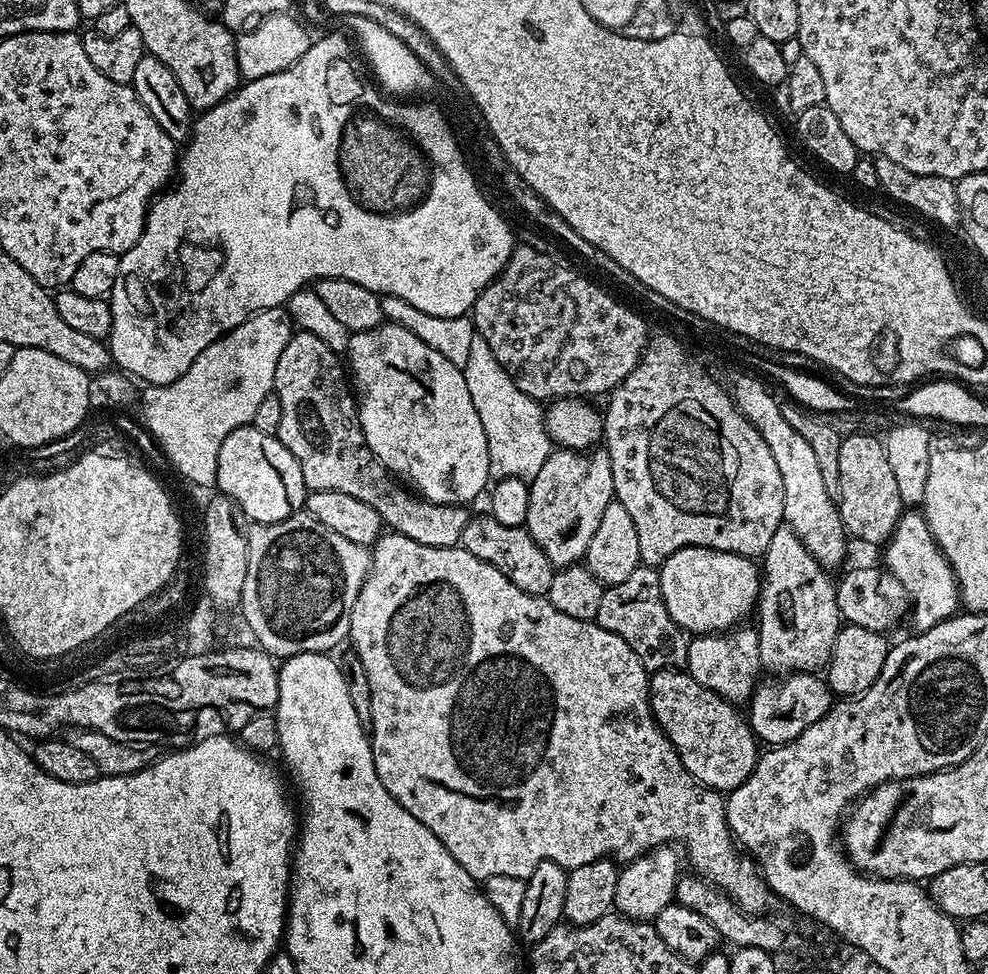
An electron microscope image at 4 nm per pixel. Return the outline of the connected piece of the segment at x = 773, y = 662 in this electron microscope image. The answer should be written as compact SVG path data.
M782 526L770 538L762 557L762 579L758 601L758 650L761 669L779 674L827 669L834 642L842 627L836 601L836 584L829 573L802 546L798 534Z

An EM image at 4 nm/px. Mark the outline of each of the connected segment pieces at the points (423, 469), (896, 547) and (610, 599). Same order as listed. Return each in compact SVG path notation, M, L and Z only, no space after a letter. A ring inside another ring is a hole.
M385 322L374 326L372 330L362 330L349 335L346 364L350 369L350 376L354 381L355 391L358 393L360 425L364 431L366 442L370 446L370 450L376 455L376 459L392 473L393 477L399 478L405 485L415 489L425 500L435 504L468 506L471 505L471 500L478 499L480 495L481 499L485 495L486 489L490 484L488 474L490 470L490 454L486 446L486 430L482 430L482 418L478 418L478 410L474 410L474 402L470 398L470 390L466 390L464 373L461 369L454 366L454 362L446 362L446 358L442 358L442 354L438 354L438 350L430 350L430 346L426 346L426 342L422 342L422 338L418 338L418 334L410 334L410 330L406 330L400 324Z
M905 511L882 551L887 575L899 585L905 597L912 599L912 624L916 632L930 630L938 626L938 622L957 615L961 607L960 587L956 585L956 575L950 562L936 545L934 534L930 534L923 511Z
M638 567L634 574L630 574L630 578L626 578L626 582L605 587L595 623L610 630L610 634L618 634L618 638L622 638L622 642L626 642L626 646L630 646L630 650L638 654L638 658L649 670L680 670L686 665L688 640L666 610L660 589L660 573L655 567Z

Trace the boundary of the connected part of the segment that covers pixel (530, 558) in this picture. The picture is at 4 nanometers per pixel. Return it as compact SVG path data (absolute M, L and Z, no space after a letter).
M490 514L484 516L473 515L466 522L466 530L462 530L460 544L467 552L474 554L482 562L502 570L518 590L522 590L531 596L547 597L552 581L553 566L550 558L542 554L542 548L534 542L527 528L515 528L514 526L502 526Z

